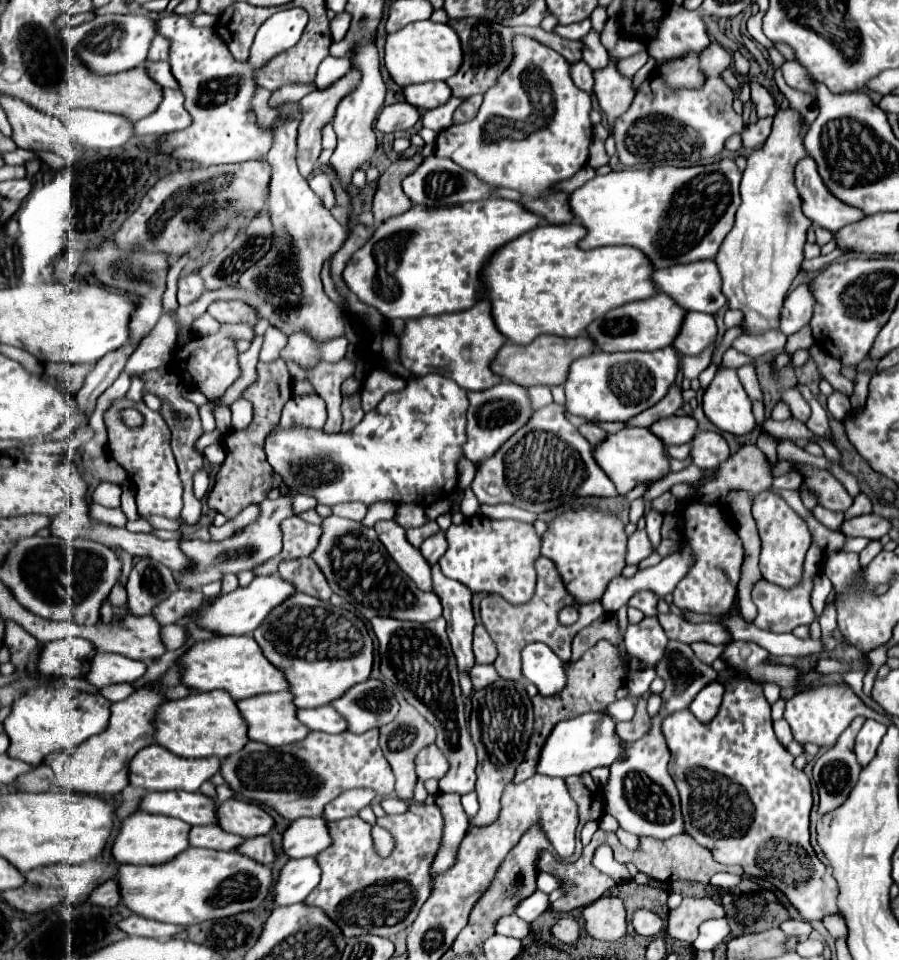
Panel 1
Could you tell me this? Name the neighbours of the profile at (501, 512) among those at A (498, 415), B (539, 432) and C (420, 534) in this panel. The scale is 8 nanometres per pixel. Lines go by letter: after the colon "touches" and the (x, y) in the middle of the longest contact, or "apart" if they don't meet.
A: apart
B: touches (514, 506)
C: apart

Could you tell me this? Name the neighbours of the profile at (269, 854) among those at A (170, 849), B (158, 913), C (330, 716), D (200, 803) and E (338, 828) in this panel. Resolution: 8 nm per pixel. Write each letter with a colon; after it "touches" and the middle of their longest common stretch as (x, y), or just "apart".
A: apart
B: touches (253, 859)
C: apart
D: apart
E: apart

